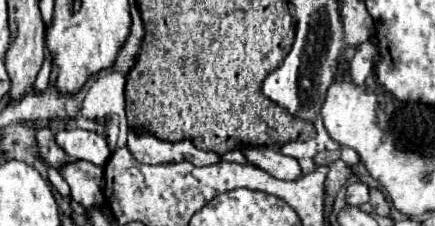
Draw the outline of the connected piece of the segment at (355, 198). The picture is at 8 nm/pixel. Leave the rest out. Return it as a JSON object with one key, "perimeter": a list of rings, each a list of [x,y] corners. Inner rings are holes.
{"perimeter":[[[356,181],[356,183],[350,183],[346,187],[346,203],[348,205],[362,205],[370,199],[370,191],[368,191],[368,185],[362,183],[362,181]]]}

